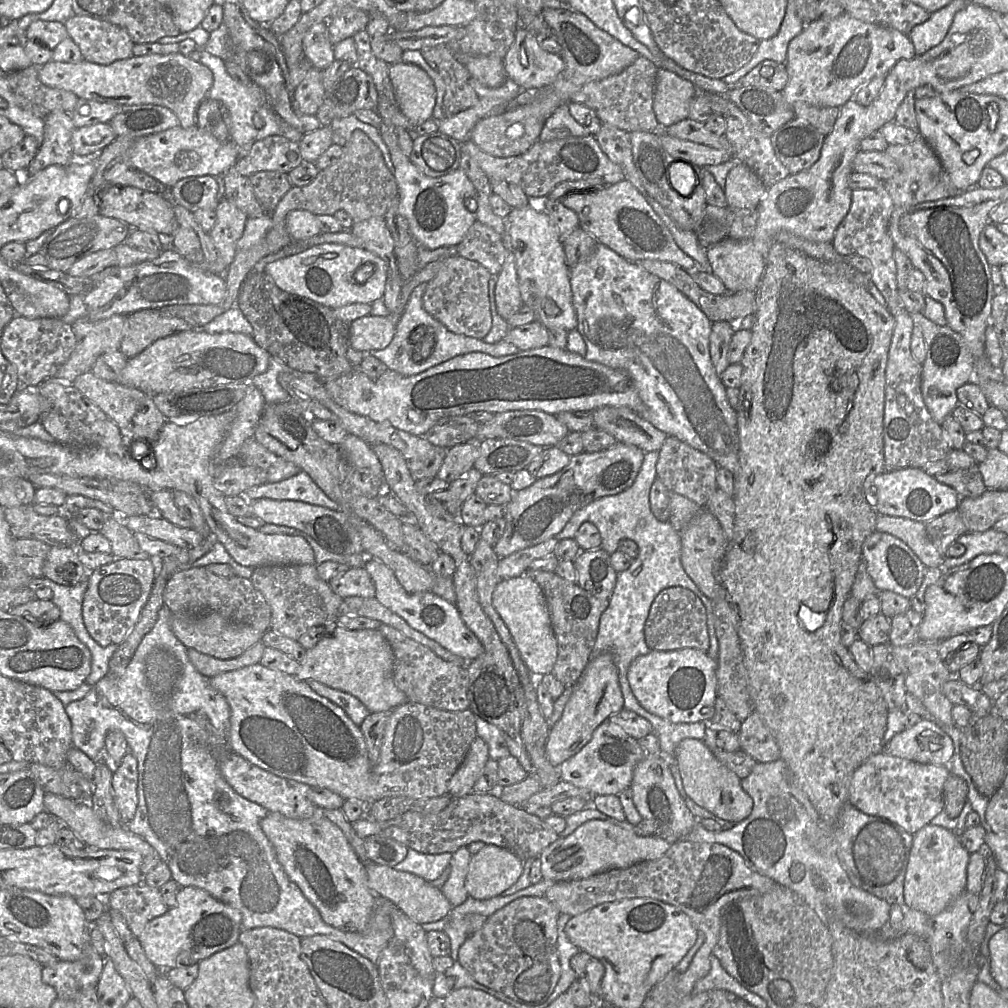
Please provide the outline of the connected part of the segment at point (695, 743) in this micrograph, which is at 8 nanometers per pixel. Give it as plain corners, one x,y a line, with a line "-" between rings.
687,738
682,740
675,748
674,750
674,762
679,770
680,773
680,777
681,777
681,781
682,781
682,785
683,785
683,789
685,791
685,794
698,806
704,808
705,810
709,811
710,813
712,813
715,816
715,822
717,818
719,819
723,819
729,822
732,822
734,824
739,823
740,821
742,821
743,819
745,819
746,817
749,816
749,814
752,811
752,807
753,807
753,800
752,798
742,789
741,787
741,779
731,770
729,770
726,766
724,766
723,764
721,764
712,754
712,752
710,751
710,749
705,745
705,743
702,740
697,740
697,739
693,739
693,738

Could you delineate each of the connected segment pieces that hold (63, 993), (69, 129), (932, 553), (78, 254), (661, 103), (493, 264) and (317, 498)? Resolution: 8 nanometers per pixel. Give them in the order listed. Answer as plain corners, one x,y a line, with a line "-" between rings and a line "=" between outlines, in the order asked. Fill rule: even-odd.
87,931
81,957
76,961
57,961
42,970
42,980
57,992
57,999
74,998
82,989
96,987
104,967
104,957
98,954
=
60,110
47,113
42,145
21,177
31,177
51,165
67,165
77,160
71,145
73,129
70,113
=
878,514
875,531
891,534
905,542
927,568
942,567
945,556
941,556
930,541
925,523
903,517
=
100,214
85,218
70,217
52,229
51,235
39,252
46,258
47,268
66,273
75,262
83,257
125,243
131,229
118,219
=
658,68
653,110
660,126
666,128
688,118
692,99
698,92
691,82
=
476,220
456,247
456,253
480,263
497,276
505,262
507,245
501,234
=
300,471
296,475
279,482
252,487
242,496
252,502
262,498
296,500
339,510
338,504
331,500
304,471

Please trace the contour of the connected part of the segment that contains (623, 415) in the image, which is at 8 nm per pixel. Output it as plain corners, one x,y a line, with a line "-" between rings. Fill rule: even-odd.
604,406
593,410
591,415
596,429
611,434
618,443
636,446
645,453
658,452
667,438
663,431
628,407

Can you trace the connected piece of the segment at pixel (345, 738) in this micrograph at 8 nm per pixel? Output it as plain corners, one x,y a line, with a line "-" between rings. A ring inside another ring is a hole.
256,663
213,676
210,684
224,695
230,706
227,747
232,751
278,777
329,789
344,800
359,799
370,803
373,765
360,727
342,708
312,690
306,681

